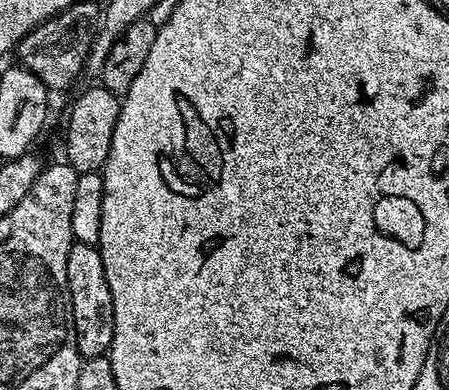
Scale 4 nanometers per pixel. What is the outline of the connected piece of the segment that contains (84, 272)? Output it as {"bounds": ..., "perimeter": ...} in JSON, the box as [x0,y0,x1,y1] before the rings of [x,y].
{"bounds":[66,242,114,359],"perimeter":[[[74,242],[68,253],[66,286],[70,292],[78,352],[82,354],[83,359],[107,354],[114,332],[112,293],[108,289],[108,277],[104,277],[104,261],[95,244]]]}

